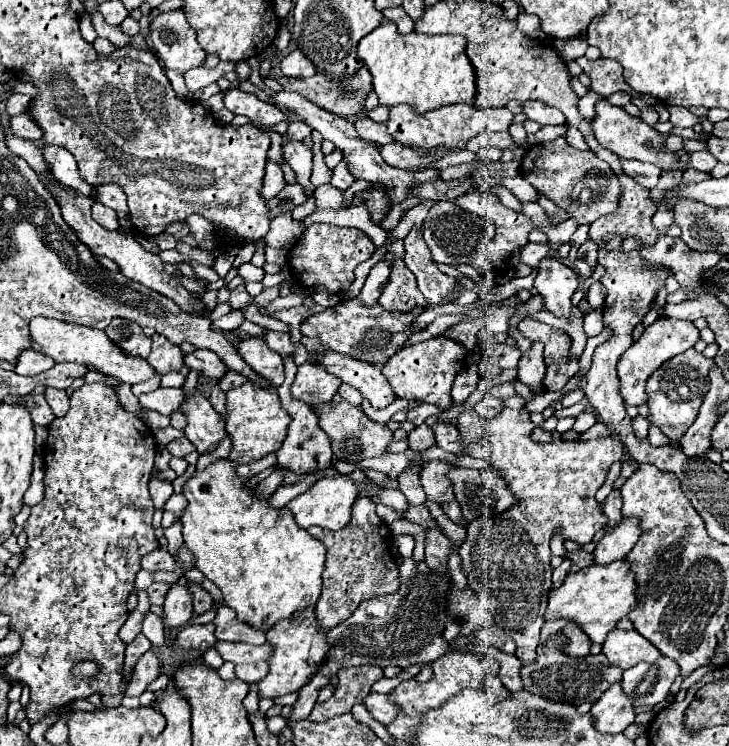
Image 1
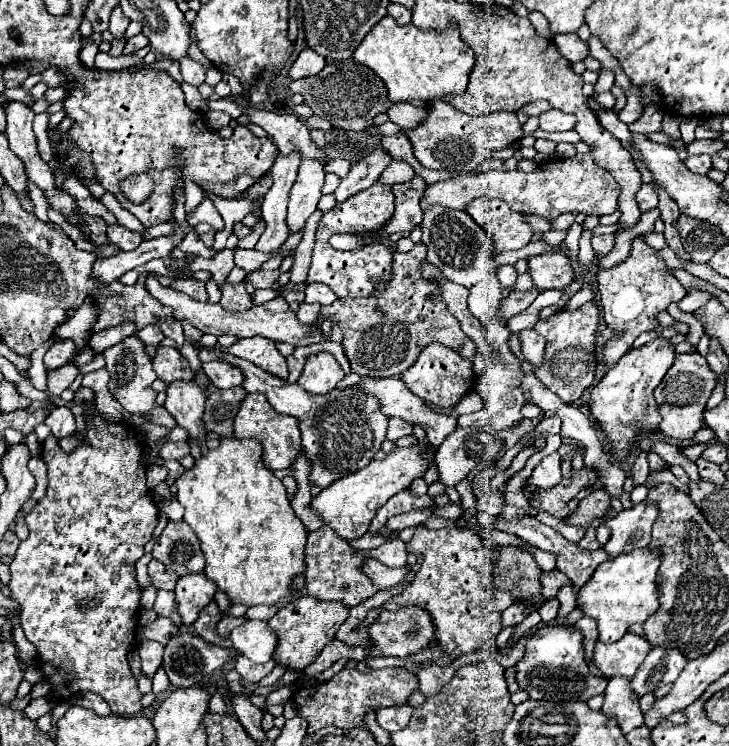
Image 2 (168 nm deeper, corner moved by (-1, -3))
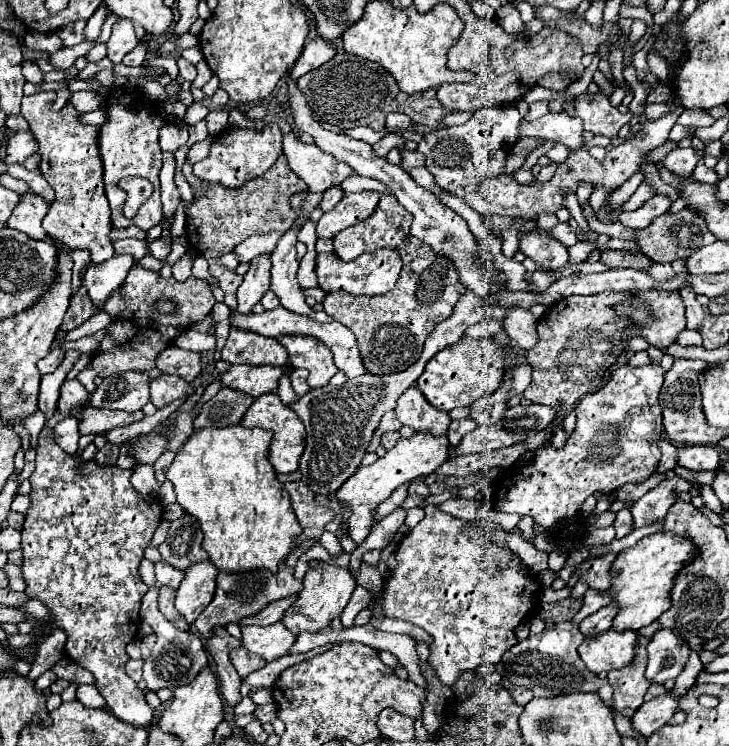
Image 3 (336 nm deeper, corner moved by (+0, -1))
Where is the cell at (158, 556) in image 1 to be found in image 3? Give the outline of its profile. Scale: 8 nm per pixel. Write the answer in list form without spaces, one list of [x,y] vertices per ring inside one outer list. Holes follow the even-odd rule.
[[[161,560],[161,562],[155,564],[155,576],[157,576],[157,582],[159,584],[171,586],[173,590],[177,590],[179,584],[181,584],[181,580],[183,580],[183,572],[179,572],[177,568],[173,568],[165,560]]]

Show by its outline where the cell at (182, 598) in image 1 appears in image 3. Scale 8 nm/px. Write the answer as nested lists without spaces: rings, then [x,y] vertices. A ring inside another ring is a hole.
[[[209,560],[199,562],[185,572],[185,578],[177,590],[175,608],[189,624],[193,624],[213,600],[217,574],[219,570]]]

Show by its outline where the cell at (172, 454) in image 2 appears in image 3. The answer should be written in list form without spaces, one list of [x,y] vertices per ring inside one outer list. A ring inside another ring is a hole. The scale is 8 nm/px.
[[[139,436],[127,442],[129,444],[129,454],[135,458],[137,464],[149,464],[153,466],[155,460],[165,452],[167,440],[161,436]]]

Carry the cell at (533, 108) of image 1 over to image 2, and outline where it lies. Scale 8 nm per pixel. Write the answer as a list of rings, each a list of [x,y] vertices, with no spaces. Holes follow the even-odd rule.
[[[556,108],[546,110],[540,114],[540,130],[546,132],[562,132],[562,130],[572,130],[576,124],[576,118],[572,114],[564,114]]]

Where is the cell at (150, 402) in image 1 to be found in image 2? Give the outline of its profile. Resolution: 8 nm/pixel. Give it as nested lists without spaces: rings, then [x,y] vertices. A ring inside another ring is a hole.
[[[138,334],[126,336],[122,342],[106,348],[102,354],[106,358],[106,370],[110,374],[108,388],[110,388],[112,396],[132,414],[136,414],[136,412],[146,414],[146,412],[154,410],[156,392],[152,390],[152,383],[157,379],[157,375],[153,370],[150,356],[146,356],[146,344],[138,338]]]

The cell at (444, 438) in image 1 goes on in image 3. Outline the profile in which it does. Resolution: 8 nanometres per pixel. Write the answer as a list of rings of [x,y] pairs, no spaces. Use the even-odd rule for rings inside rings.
[[[411,386],[403,396],[397,400],[397,418],[401,424],[411,426],[415,432],[429,432],[435,436],[447,434],[449,428],[449,414],[443,410],[437,410],[435,406],[429,406],[427,398],[421,394],[417,386]]]

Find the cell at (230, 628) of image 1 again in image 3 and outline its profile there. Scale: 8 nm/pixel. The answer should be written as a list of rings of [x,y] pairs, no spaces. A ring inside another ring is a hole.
[[[275,622],[271,626],[243,626],[243,646],[265,658],[267,662],[273,662],[285,654],[289,654],[291,646],[295,644],[297,636],[289,634],[283,622]]]

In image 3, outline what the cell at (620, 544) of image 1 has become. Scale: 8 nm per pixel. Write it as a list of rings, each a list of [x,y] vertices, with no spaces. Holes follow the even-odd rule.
[[[675,476],[671,480],[663,480],[659,482],[653,490],[649,490],[643,498],[639,498],[633,508],[633,520],[635,520],[635,528],[653,524],[655,520],[665,518],[667,510],[673,506],[673,502],[679,498],[679,494],[689,492],[693,488],[693,482],[687,482],[681,476]]]

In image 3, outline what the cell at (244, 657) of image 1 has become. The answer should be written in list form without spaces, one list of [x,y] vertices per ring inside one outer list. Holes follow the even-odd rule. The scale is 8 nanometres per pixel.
[[[149,584],[149,592],[143,596],[141,602],[141,620],[151,624],[153,632],[157,634],[157,642],[151,650],[151,656],[143,664],[143,680],[147,682],[147,690],[151,692],[157,692],[161,688],[175,690],[179,686],[185,686],[199,674],[199,670],[207,666],[207,652],[203,648],[201,638],[193,632],[183,632],[175,624],[167,622],[157,608],[157,594],[159,590],[153,584]]]

